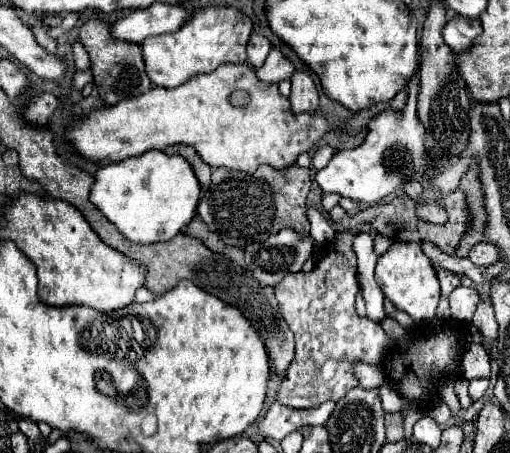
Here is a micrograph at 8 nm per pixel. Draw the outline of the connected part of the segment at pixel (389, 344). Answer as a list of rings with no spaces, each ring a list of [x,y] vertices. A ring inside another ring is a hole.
[[[339,232],[339,238],[331,244],[331,252],[319,260],[319,264],[309,272],[289,274],[275,286],[275,296],[279,302],[279,310],[283,314],[283,320],[295,334],[295,358],[287,370],[287,374],[281,378],[279,390],[275,400],[287,408],[315,408],[323,404],[325,400],[339,400],[355,386],[355,376],[351,370],[351,362],[367,362],[367,364],[381,364],[385,356],[389,354],[389,348],[393,348],[393,340],[383,332],[381,324],[361,318],[355,312],[355,294],[359,290],[357,282],[357,258],[351,250],[351,234]]]

